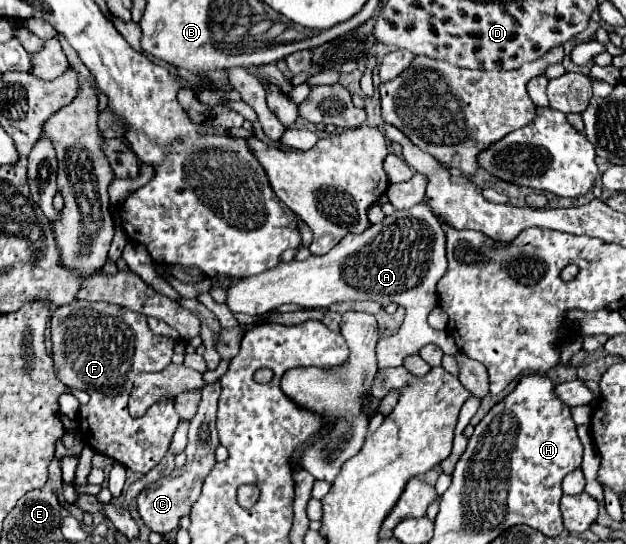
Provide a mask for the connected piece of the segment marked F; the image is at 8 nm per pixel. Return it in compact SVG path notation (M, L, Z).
M72 301L70 305L58 307L52 313L50 327L52 327L52 361L54 361L56 377L64 385L76 387L90 395L88 405L80 407L80 411L78 411L78 431L84 437L86 445L90 445L94 451L122 463L124 467L128 467L136 473L148 473L152 467L156 467L160 463L160 459L170 449L172 435L178 427L180 417L174 409L174 399L162 397L140 419L132 419L128 413L128 397L134 387L136 375L156 373L170 365L172 355L174 355L172 353L174 339L154 335L148 327L148 321L144 315L124 311L124 307L112 307L110 303Z

